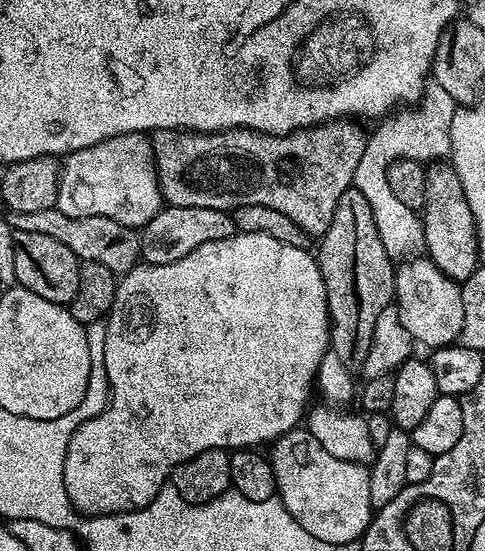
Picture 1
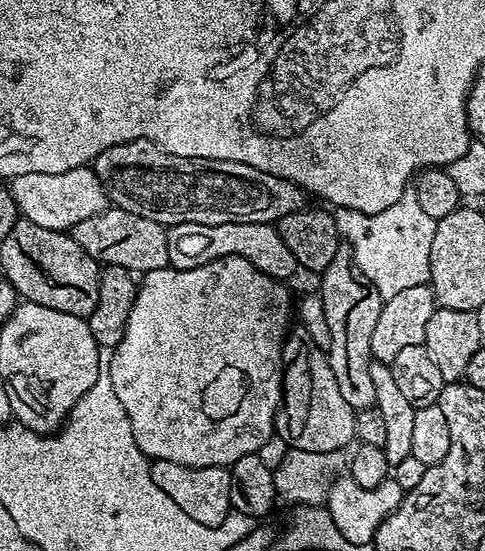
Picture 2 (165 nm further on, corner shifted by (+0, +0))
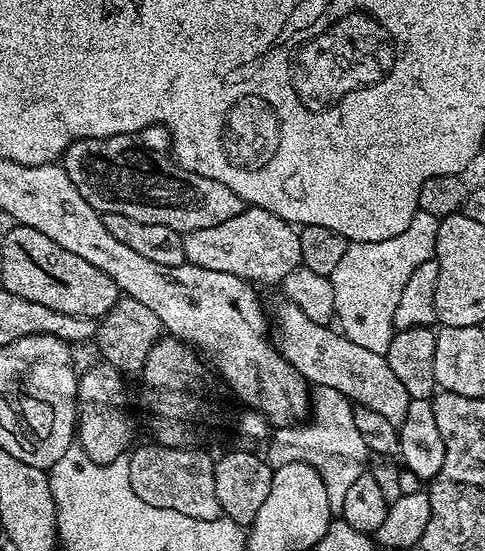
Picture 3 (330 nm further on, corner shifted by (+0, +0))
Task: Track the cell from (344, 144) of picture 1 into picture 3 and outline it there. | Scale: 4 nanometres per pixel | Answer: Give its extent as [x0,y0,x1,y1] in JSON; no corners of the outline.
[62,136,246,234]

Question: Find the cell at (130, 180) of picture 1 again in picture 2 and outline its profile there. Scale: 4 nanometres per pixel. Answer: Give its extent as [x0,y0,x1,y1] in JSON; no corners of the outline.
[10,166,110,232]

